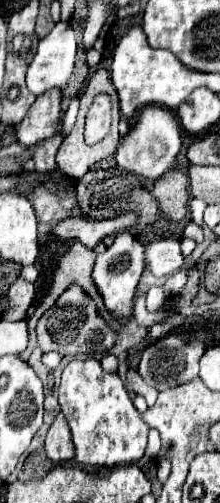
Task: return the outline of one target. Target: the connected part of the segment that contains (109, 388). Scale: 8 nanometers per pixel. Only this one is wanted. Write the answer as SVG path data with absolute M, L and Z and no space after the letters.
M97 358L71 360L61 376L59 404L71 426L75 462L83 466L117 466L137 462L147 446L149 426L133 406L123 378L105 372Z

